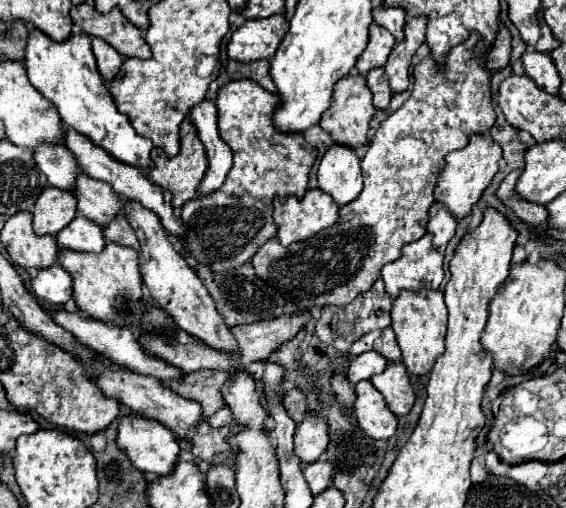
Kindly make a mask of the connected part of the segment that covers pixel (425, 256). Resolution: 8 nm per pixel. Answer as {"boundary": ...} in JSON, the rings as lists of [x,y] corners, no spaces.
{"boundary":[[[427,233],[419,241],[403,247],[403,257],[387,263],[381,269],[385,289],[391,297],[399,291],[419,291],[423,287],[437,289],[443,281],[443,255],[431,243],[433,235]]]}

